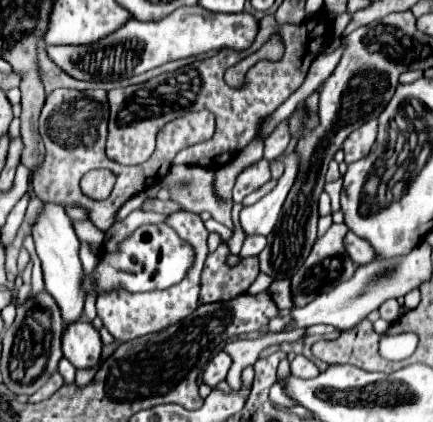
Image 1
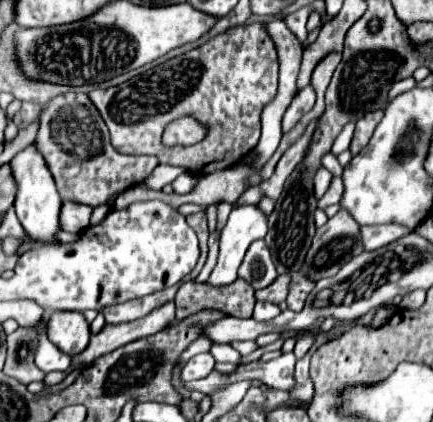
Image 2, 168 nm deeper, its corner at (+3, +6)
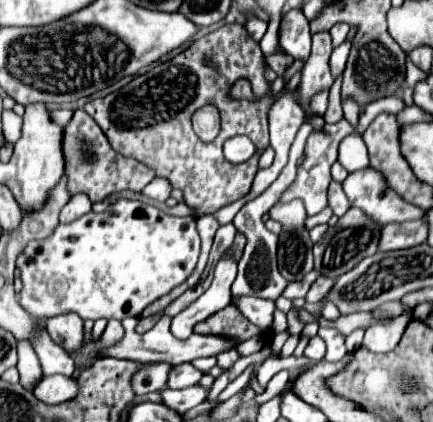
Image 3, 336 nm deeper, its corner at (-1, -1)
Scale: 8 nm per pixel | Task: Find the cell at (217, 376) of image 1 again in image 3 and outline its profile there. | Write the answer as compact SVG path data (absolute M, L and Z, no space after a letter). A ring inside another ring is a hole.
M183 363L177 365L171 373L169 373L169 381L167 387L169 389L185 389L185 387L193 387L201 381L203 373L199 369L195 369L191 363Z

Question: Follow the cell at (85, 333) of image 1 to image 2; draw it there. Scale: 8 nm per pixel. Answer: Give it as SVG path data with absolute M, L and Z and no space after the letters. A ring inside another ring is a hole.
M55 312L47 322L47 338L65 354L75 356L87 348L91 332L83 314Z

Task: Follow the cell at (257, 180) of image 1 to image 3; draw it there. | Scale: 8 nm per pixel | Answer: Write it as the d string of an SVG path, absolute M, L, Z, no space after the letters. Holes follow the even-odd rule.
M249 15L249 21L247 21L245 27L247 27L249 35L251 35L255 41L261 41L261 37L263 37L265 31L267 31L267 23L261 21L261 19L257 19L257 17L253 17L253 15Z

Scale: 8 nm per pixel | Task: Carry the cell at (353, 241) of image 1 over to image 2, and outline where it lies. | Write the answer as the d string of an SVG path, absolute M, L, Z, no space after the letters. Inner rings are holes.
M381 224L381 226L363 226L363 246L365 250L375 250L381 246L387 246L411 230L401 224Z

